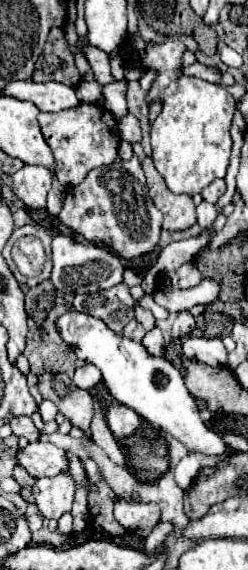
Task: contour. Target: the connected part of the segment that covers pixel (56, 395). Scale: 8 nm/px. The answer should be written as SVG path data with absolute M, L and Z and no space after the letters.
M43 374L39 378L39 392L43 398L55 402L71 426L83 430L85 436L91 438L89 424L93 420L93 398L87 390L77 388L65 374Z

